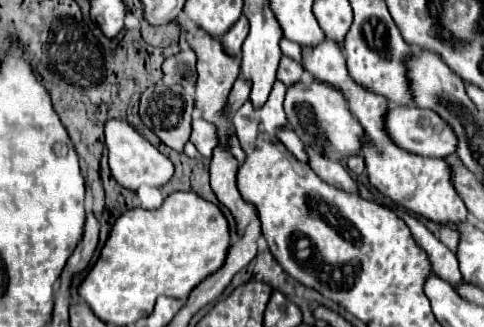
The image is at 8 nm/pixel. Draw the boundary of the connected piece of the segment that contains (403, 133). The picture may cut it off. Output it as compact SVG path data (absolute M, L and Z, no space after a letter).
M410 105L390 107L386 113L386 129L390 137L394 139L394 143L410 153L418 153L422 157L448 157L456 153L456 145L458 145L456 133L434 111L426 111L426 109L418 109Z

